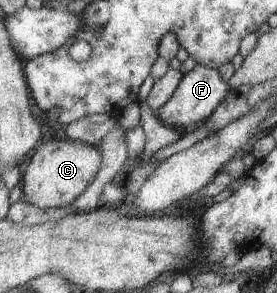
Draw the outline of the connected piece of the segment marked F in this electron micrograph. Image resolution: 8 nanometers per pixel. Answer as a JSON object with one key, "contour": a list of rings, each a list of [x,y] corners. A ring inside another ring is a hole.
{"contour":[[[196,64],[190,72],[187,72],[183,76],[173,97],[161,109],[158,109],[156,114],[167,125],[177,128],[180,131],[190,131],[195,127],[205,124],[217,107],[225,101],[231,90],[230,83],[225,81],[220,70]]]}

